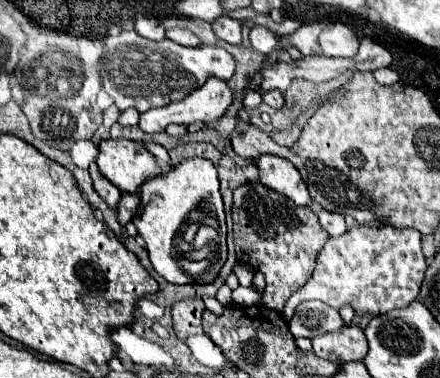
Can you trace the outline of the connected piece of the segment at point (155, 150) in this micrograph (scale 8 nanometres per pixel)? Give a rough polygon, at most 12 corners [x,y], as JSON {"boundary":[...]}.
{"boundary":[[157,143],[145,147],[157,157],[163,173],[171,169],[169,153]]}

